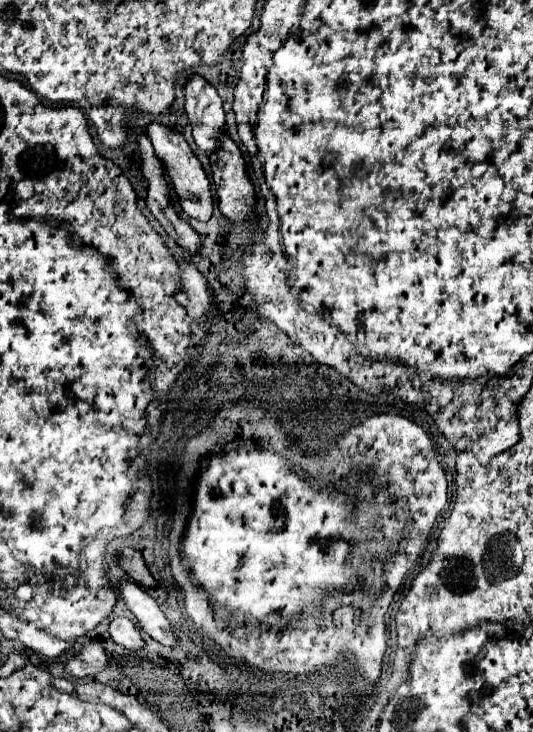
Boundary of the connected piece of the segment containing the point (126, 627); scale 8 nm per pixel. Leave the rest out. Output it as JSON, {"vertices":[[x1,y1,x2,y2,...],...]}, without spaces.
{"vertices":[[113,618,109,624,109,632,111,638,127,650,141,650,145,646,145,640,141,638,137,626,127,618]]}

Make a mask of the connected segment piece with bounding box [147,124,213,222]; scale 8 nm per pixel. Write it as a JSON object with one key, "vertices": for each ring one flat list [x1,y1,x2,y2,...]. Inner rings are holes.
{"vertices":[[151,124,147,134,149,134,149,140,151,140,153,148,155,148,157,158,163,162,163,166,165,166,165,170,167,170,171,182,173,182,173,188,175,188,175,192,179,196,181,210,193,220,207,222,211,218,211,214,213,214,213,198,211,198,209,178,205,176,199,158,191,152,191,148,185,142,183,134,181,132,173,132,171,128,165,128,161,124]]}

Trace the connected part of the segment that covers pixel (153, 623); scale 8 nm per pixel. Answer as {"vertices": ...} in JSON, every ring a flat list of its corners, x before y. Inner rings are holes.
{"vertices":[[123,582,121,584,121,598,127,602,129,610,139,618,143,630,155,638,157,642,165,646,177,646,177,638,173,634,173,628,157,602,135,582]]}

